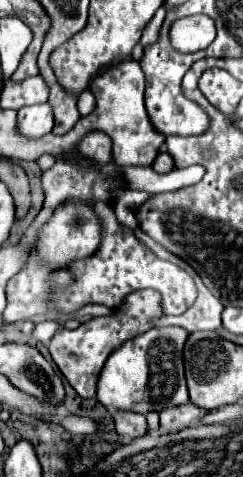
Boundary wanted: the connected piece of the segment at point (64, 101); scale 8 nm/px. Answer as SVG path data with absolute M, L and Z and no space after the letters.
M40 57L38 59L38 69L42 73L42 79L46 79L46 85L50 87L50 99L48 99L48 103L52 107L52 111L54 111L54 123L56 123L54 129L52 129L52 133L54 135L64 135L80 119L80 113L76 109L78 95L66 95L62 91L62 87L56 83L56 77L54 77L50 65L48 65L48 59Z

